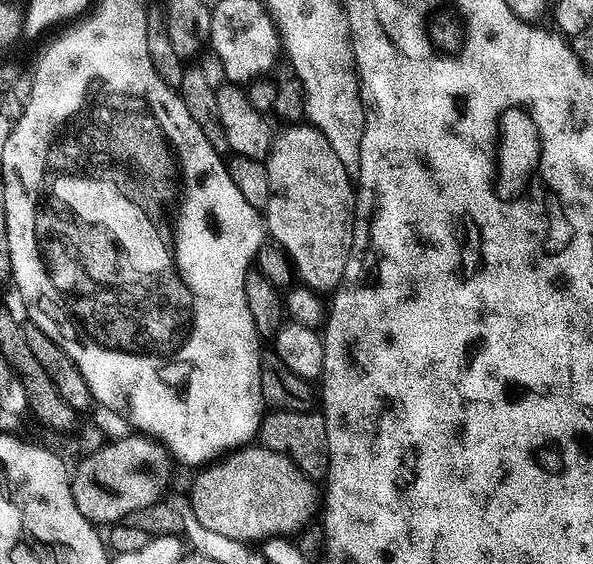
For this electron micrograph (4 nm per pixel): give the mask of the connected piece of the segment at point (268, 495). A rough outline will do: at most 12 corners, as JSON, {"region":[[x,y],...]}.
{"region":[[261,443],[198,470],[195,517],[231,543],[298,535],[321,489]]}

